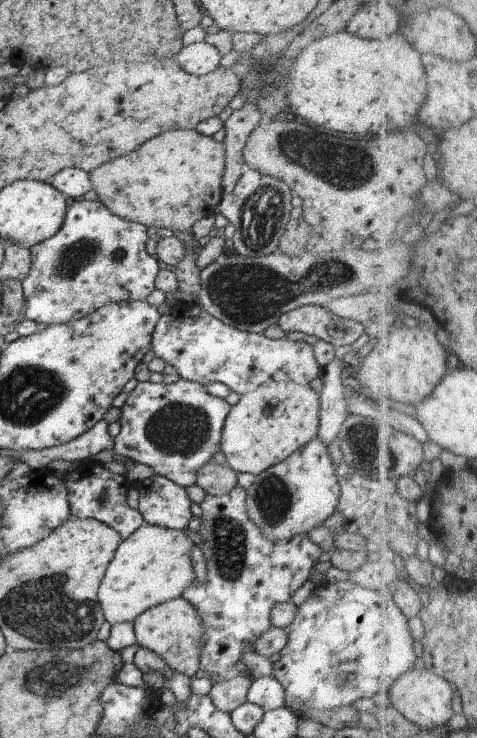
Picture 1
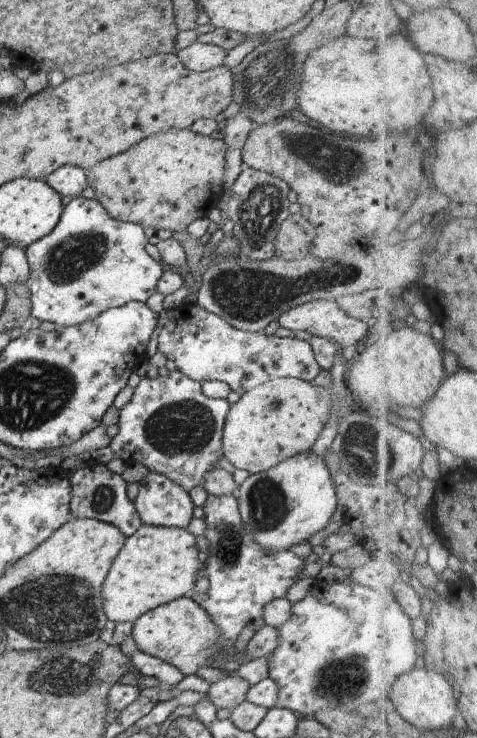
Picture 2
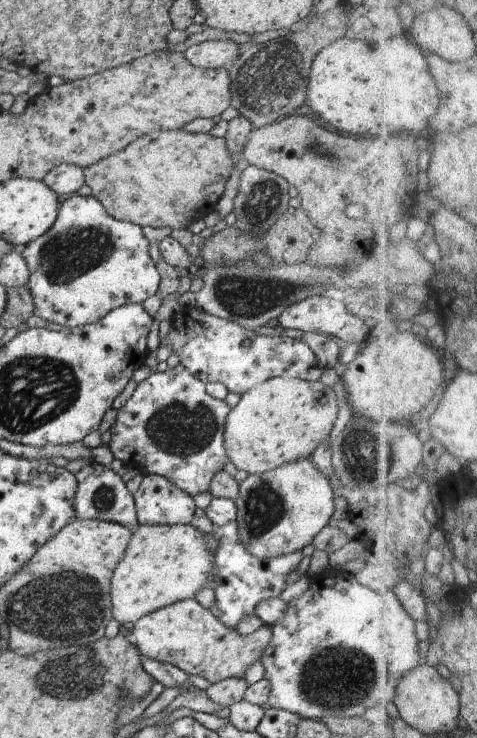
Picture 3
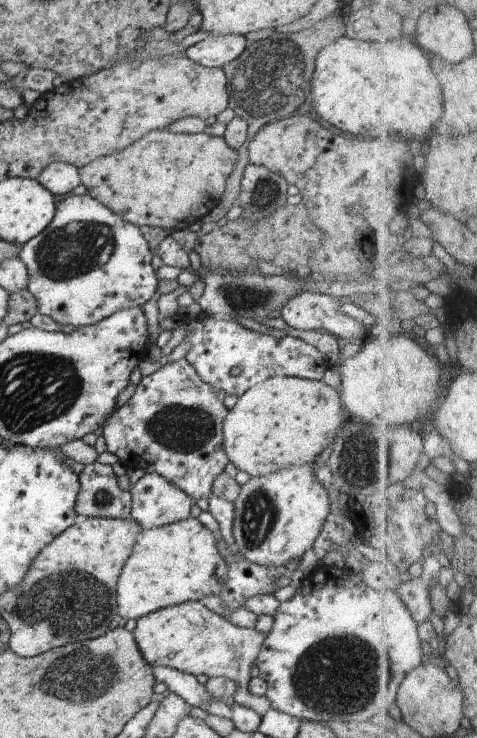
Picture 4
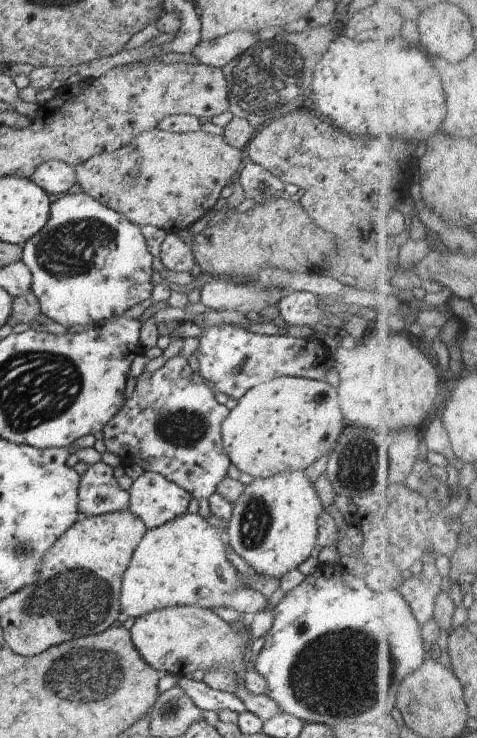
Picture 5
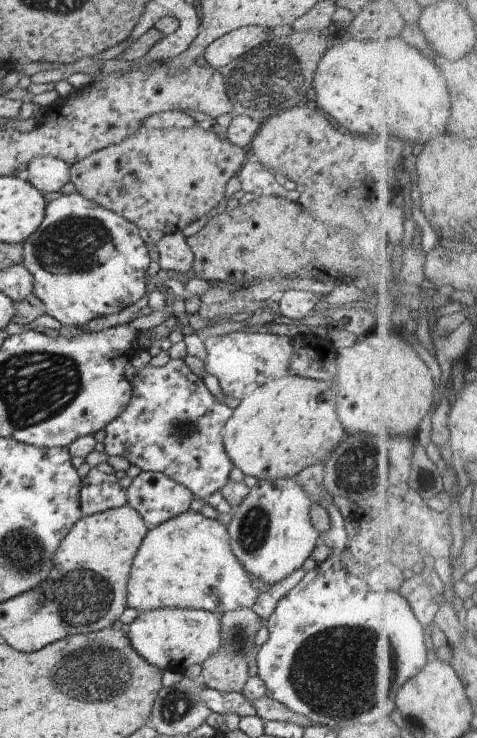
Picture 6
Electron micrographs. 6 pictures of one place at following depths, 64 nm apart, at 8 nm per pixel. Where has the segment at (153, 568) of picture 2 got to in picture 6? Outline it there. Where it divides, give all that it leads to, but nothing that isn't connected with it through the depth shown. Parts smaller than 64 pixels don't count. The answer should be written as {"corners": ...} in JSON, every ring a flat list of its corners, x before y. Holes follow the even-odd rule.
{"corners":[[193,510,149,530,136,552,127,581,127,608,139,614,164,607,194,608,221,614,242,608,252,609,258,598,259,591,251,586,243,566,232,553,226,526]]}

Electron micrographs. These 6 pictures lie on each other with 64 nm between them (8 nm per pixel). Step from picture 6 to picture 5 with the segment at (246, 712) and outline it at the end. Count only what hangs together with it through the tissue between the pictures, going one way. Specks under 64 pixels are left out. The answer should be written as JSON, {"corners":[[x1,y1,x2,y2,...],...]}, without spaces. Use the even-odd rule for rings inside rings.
{"corners":[[178,676,177,686,198,708,203,710,234,710,238,714,248,712,244,702,234,693,217,691,210,688,204,681,195,681,191,676]]}

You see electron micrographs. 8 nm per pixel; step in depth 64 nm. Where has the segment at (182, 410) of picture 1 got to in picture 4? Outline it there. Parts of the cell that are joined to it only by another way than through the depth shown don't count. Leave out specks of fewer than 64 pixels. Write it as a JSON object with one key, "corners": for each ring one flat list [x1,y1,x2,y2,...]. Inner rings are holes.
{"corners":[[186,358,168,362,151,375,142,376,134,394,124,404,115,409,103,428,103,436,108,452,116,454,119,462,127,468,138,467,146,473,156,473,175,484,193,499,209,498,214,481,224,474,230,462,223,449,222,426,229,409,217,398,218,391,206,384]]}

